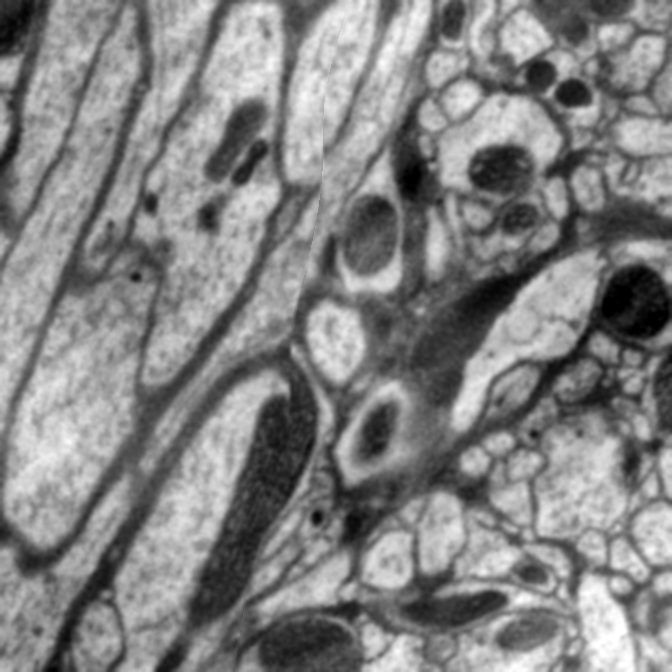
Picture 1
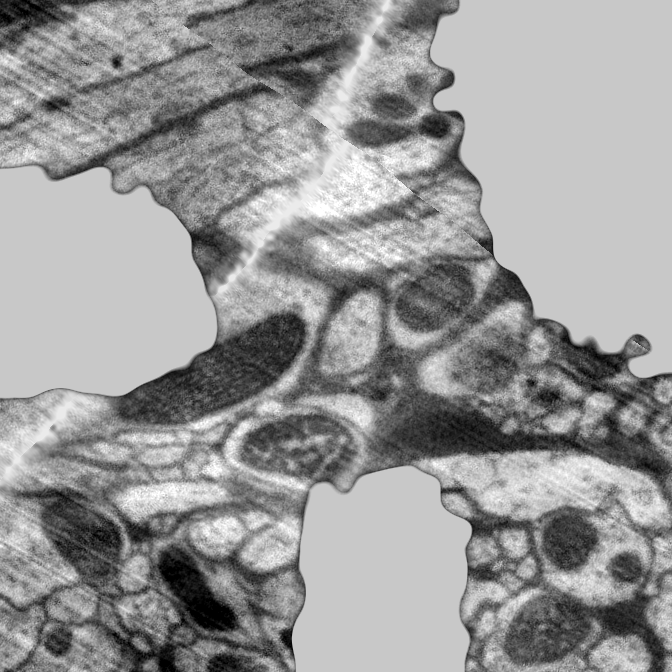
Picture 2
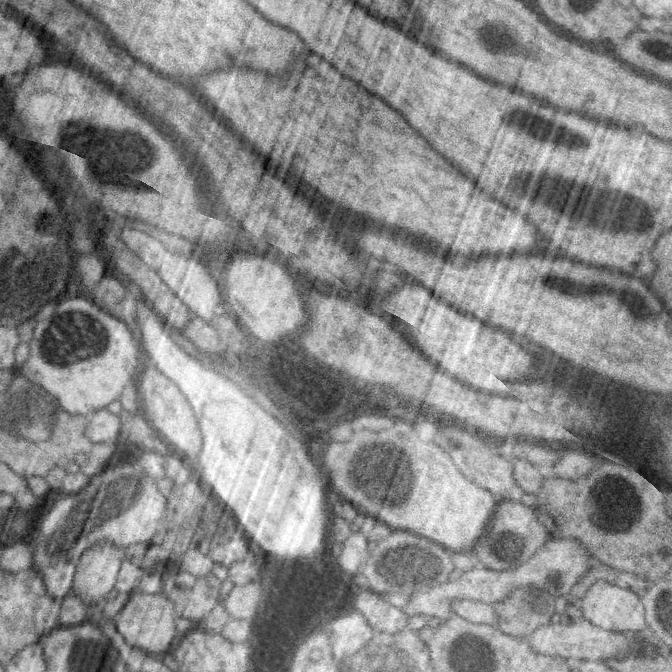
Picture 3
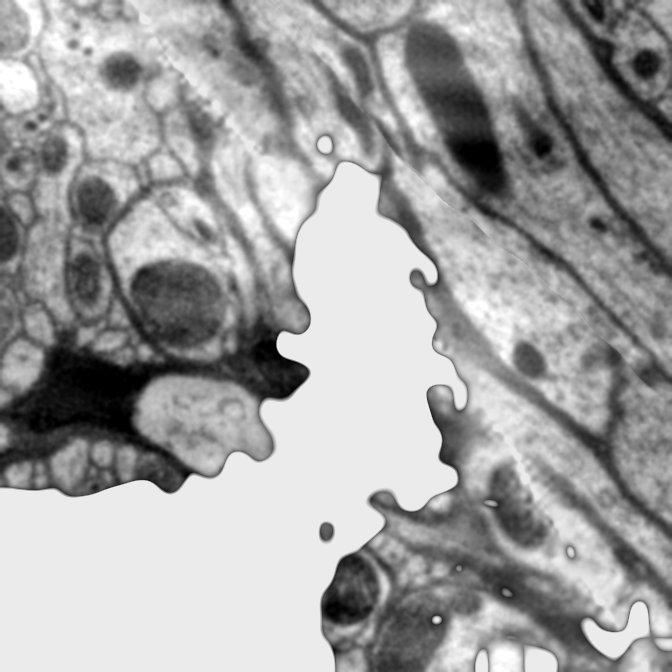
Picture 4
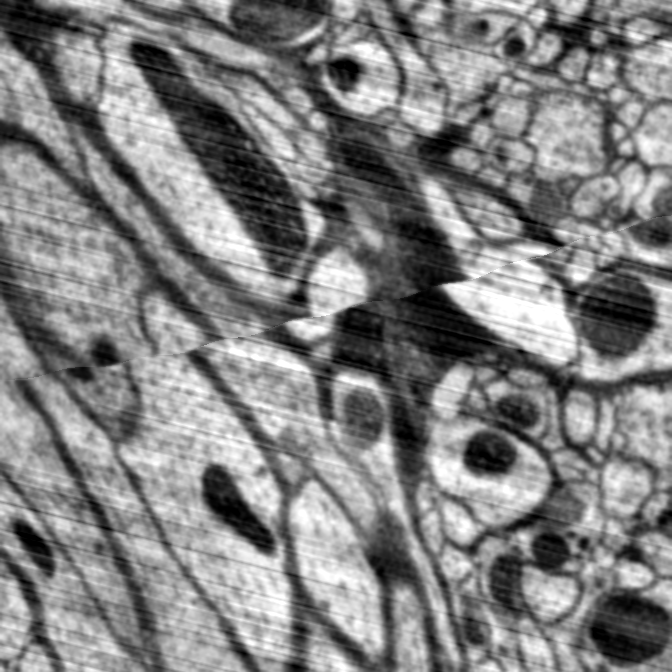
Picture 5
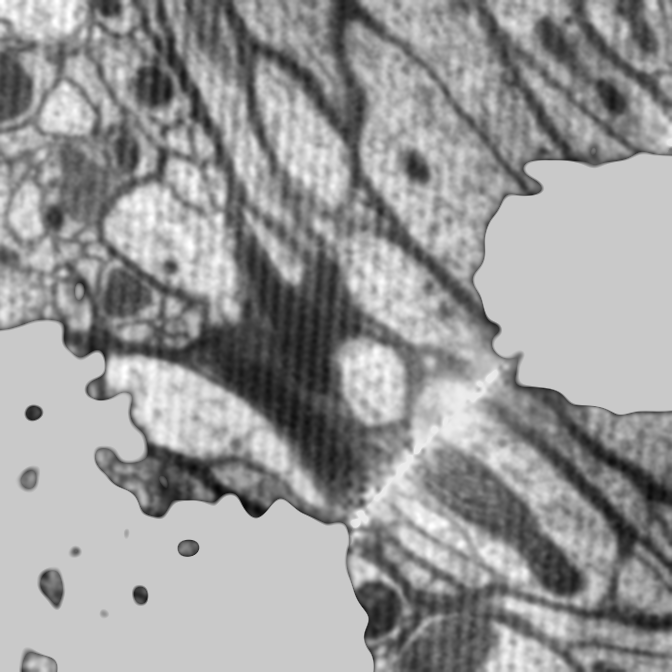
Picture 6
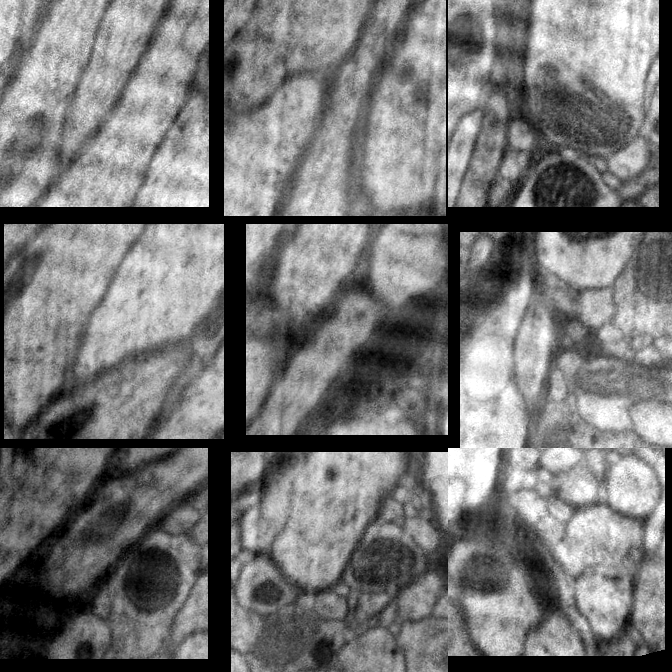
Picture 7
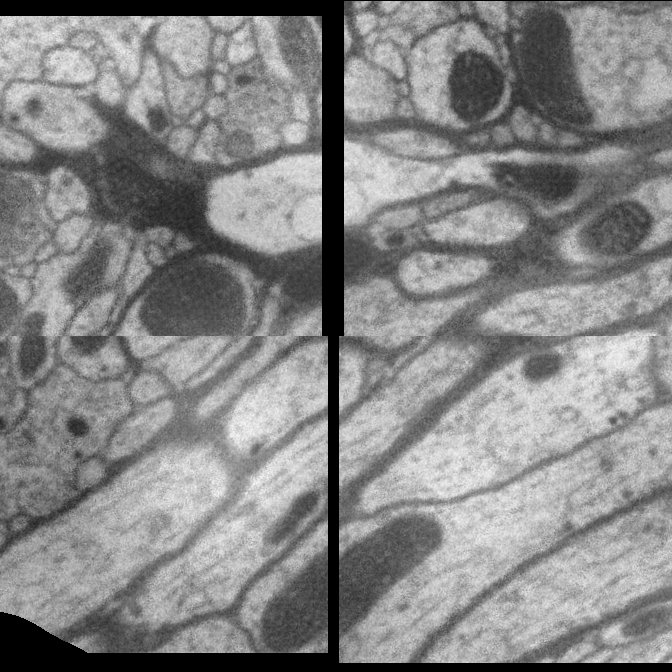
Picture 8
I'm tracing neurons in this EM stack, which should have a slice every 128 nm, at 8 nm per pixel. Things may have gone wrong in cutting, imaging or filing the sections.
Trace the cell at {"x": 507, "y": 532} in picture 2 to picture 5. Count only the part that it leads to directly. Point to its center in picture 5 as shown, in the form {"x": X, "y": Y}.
{"x": 581, "y": 267}

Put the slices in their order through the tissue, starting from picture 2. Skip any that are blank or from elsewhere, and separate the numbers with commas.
2, 1, 5, 6, 7, 3, 4, 8

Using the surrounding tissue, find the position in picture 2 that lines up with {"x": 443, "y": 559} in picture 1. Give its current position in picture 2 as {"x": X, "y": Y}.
{"x": 249, "y": 575}

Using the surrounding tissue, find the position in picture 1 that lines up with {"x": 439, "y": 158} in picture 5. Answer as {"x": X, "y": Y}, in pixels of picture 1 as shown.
{"x": 452, "y": 478}

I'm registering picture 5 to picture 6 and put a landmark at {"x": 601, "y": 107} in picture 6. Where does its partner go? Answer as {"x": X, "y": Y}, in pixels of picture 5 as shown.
{"x": 29, "y": 514}

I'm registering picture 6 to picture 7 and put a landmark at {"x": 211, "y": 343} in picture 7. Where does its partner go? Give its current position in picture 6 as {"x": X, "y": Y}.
{"x": 367, "y": 200}

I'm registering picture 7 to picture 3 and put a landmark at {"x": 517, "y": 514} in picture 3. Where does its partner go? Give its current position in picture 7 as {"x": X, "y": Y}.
{"x": 265, "y": 565}

